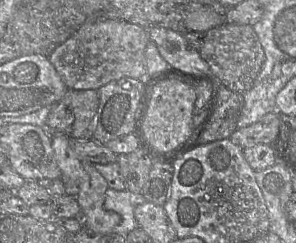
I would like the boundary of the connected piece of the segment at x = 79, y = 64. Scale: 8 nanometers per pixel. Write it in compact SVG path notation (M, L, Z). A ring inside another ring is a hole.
M115 19L90 20L56 47L48 58L68 89L98 90L123 77L145 77L145 48L149 41L148 29L140 25Z

